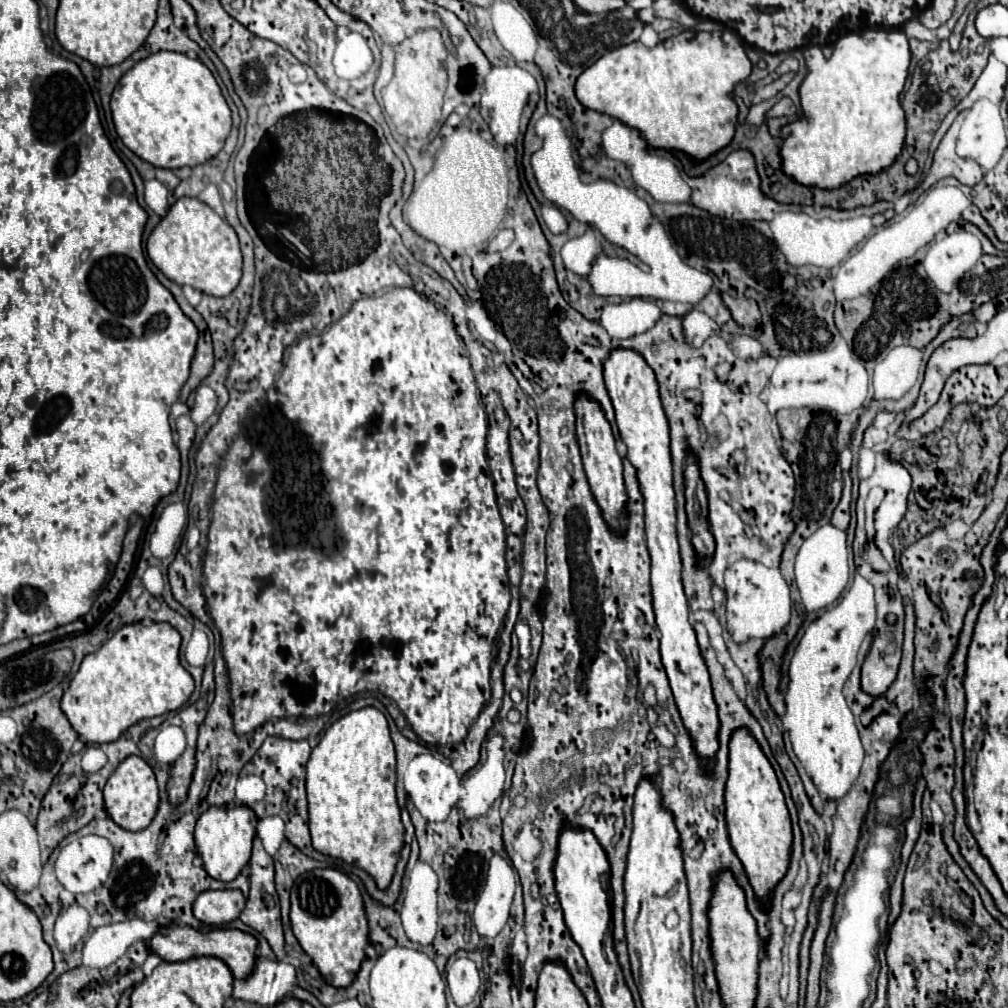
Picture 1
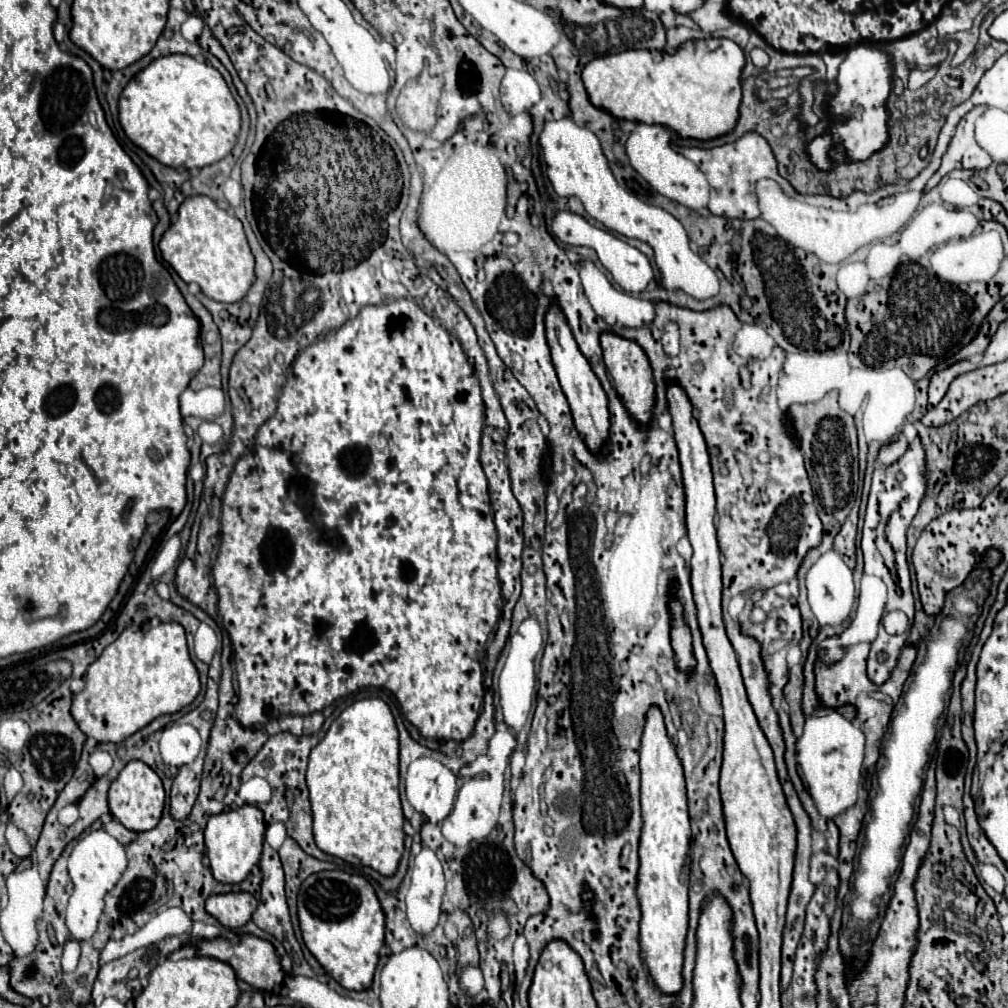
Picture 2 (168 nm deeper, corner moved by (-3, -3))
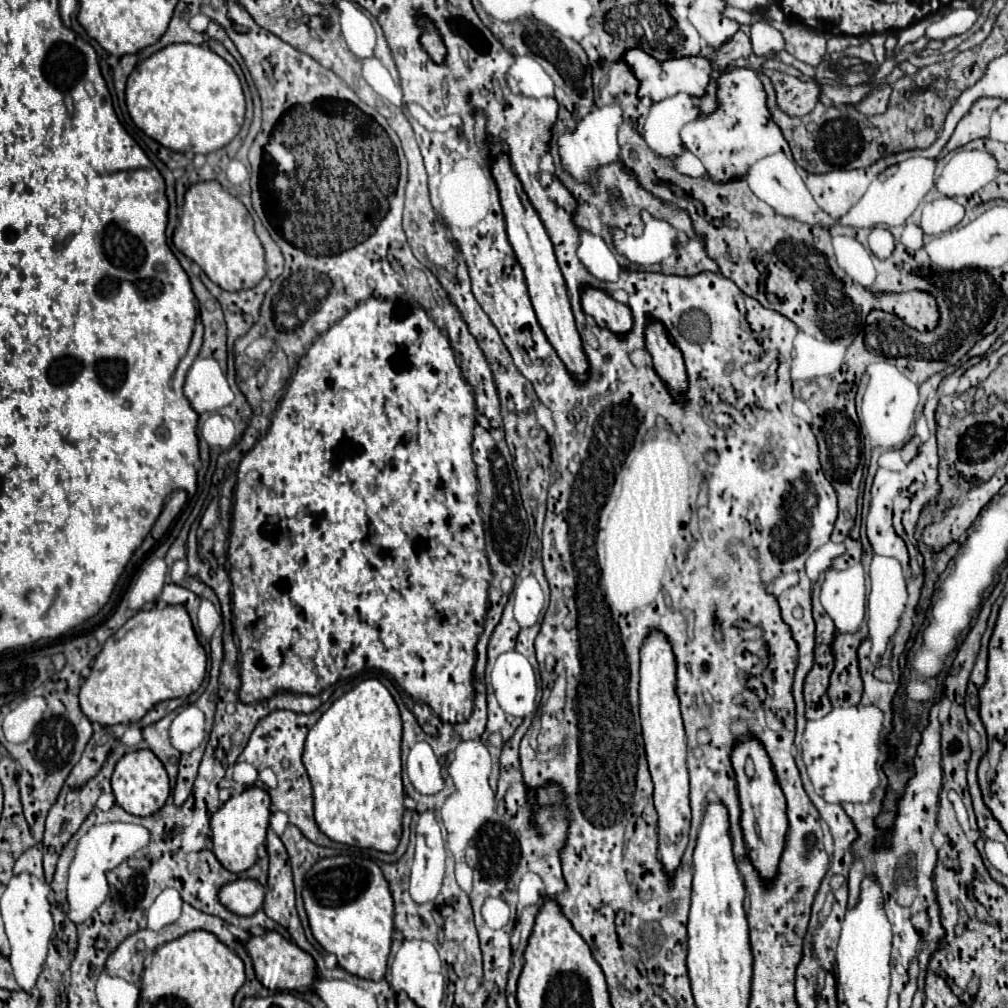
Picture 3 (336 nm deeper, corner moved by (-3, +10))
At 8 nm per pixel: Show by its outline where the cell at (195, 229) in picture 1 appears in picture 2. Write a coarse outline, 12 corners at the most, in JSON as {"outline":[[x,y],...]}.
{"outline":[[187,197],[159,241],[185,283],[241,301],[255,281],[241,221]]}

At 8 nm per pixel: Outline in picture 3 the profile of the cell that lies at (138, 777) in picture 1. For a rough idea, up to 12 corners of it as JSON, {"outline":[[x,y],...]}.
{"outline":[[151,750],[127,752],[111,778],[117,804],[151,816],[169,776]]}

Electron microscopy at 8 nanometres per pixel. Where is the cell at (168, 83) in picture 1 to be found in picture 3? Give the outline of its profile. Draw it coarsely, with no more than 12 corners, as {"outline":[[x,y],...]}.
{"outline":[[171,44],[127,80],[133,122],[209,154],[245,96],[213,50]]}

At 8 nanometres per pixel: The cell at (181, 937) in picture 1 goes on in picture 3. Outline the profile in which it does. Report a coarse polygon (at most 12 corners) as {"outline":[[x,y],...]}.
{"outline":[[281,934],[251,936],[257,980],[313,990],[315,960]]}

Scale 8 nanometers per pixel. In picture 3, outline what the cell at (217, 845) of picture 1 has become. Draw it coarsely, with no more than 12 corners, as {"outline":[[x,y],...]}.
{"outline":[[249,786],[211,818],[213,854],[235,874],[265,842],[269,792]]}

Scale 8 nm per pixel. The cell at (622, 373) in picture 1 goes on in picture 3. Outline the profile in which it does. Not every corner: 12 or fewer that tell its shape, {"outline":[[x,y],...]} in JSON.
{"outline":[[585,286],[581,308],[601,328],[631,330],[629,306]]}

